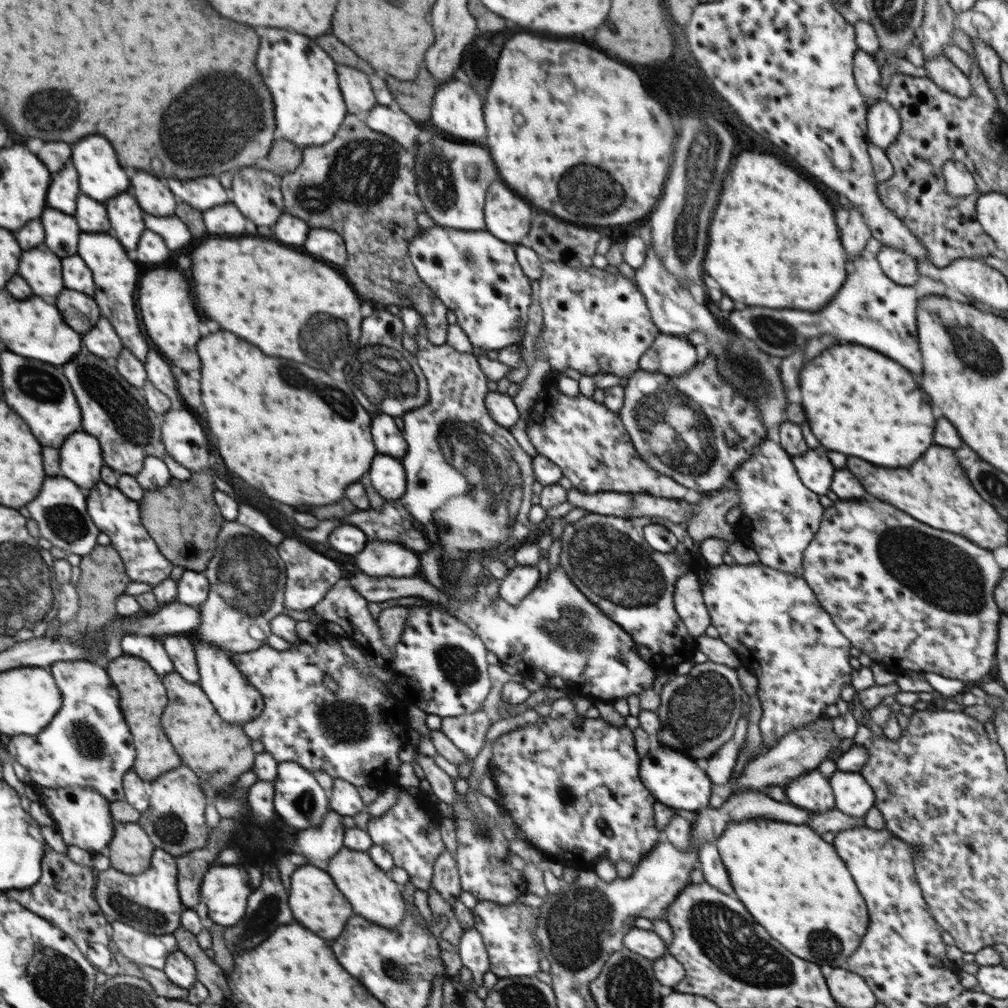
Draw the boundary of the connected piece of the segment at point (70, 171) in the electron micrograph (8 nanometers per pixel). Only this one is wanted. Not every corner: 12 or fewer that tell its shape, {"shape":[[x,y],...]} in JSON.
{"shape":[[70,164],[54,174],[50,208],[74,214],[80,194]]}

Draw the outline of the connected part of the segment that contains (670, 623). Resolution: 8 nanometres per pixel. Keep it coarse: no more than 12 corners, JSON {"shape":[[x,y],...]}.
{"shape":[[586,513],[561,535],[570,582],[622,626],[652,669],[693,661],[676,612],[698,570],[685,524],[673,552],[644,518]]}

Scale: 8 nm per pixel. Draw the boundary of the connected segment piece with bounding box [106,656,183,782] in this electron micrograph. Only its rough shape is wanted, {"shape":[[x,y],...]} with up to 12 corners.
{"shape":[[106,661],[146,782],[182,759],[162,730],[166,690],[148,662]]}

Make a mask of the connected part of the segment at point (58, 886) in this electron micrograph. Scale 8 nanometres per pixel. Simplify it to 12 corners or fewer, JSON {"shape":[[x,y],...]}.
{"shape":[[50,850],[42,878],[8,895],[65,931],[108,977],[120,972],[96,872]]}

